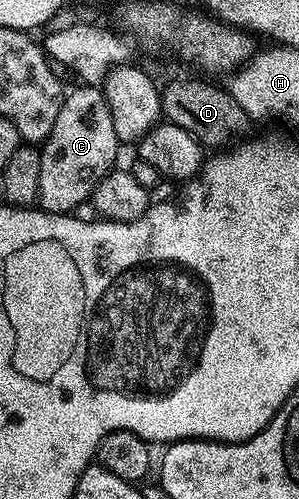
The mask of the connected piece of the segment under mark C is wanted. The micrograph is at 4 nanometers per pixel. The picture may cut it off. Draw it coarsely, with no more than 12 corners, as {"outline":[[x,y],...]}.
{"outline":[[102,88],[66,94],[39,149],[38,204],[74,214],[116,168]]}

